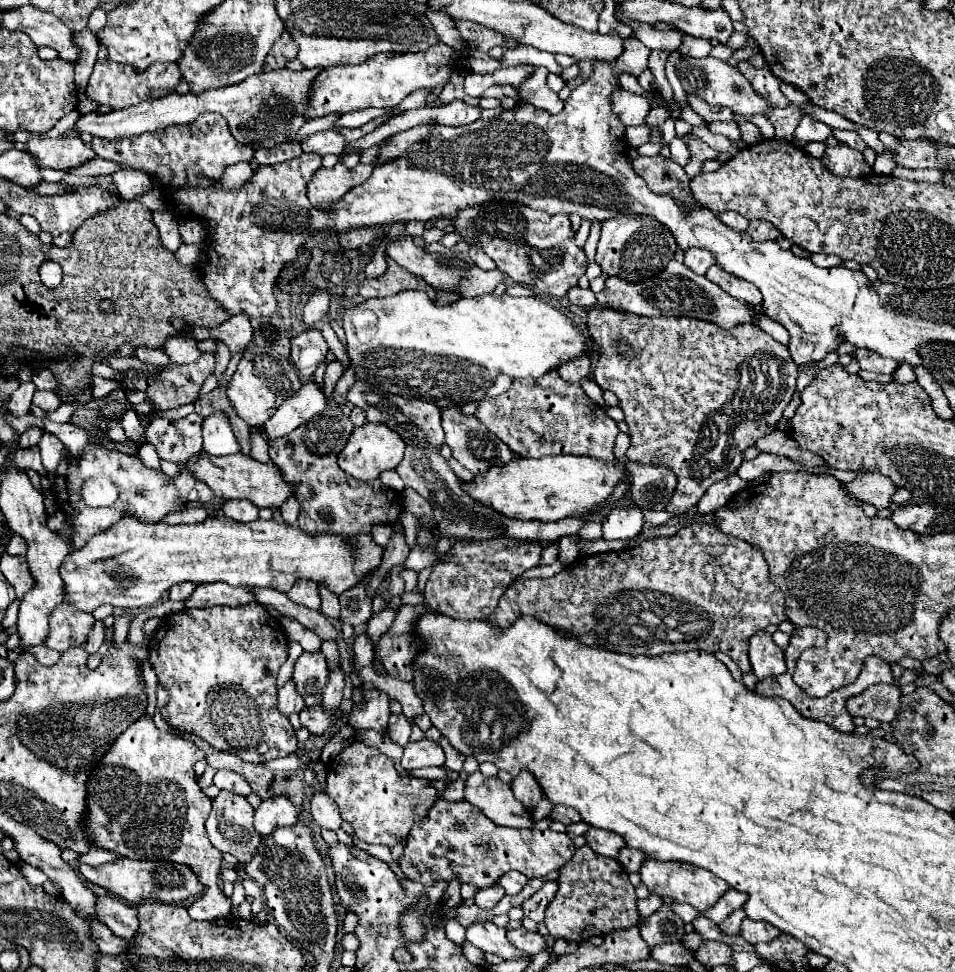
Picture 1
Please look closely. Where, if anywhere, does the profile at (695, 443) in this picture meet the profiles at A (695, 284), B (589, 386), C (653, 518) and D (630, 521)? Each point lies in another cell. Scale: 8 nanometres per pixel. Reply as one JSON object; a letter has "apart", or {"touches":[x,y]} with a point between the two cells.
{"A":{"touches":[674,316]},"B":{"touches":[597,384]},"C":{"touches":[669,511]},"D":"apart"}

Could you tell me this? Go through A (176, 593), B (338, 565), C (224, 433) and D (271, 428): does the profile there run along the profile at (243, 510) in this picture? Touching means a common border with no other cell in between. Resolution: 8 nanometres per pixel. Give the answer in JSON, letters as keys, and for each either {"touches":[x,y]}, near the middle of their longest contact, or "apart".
{"A":"apart","B":{"touches":[235,519]},"C":"apart","D":"apart"}

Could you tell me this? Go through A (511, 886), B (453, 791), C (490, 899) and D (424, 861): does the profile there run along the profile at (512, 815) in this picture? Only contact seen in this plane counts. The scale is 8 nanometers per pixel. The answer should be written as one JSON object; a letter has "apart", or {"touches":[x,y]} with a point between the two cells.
{"A":"apart","B":{"touches":[463,789]},"C":"apart","D":{"touches":[492,819]}}

